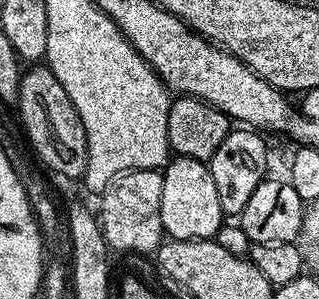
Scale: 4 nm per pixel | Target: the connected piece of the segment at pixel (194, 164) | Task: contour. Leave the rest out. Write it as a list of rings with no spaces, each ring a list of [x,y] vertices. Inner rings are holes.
[[[175,155],[167,163],[162,172],[164,190],[160,194],[160,218],[162,231],[172,240],[213,240],[222,229],[224,213],[220,206],[220,198],[216,195],[216,182],[212,182],[212,174],[207,161]]]

